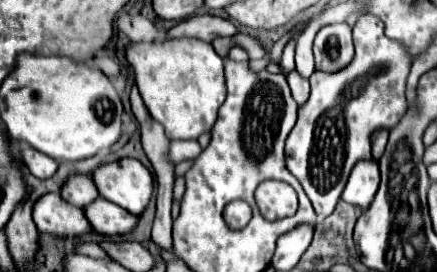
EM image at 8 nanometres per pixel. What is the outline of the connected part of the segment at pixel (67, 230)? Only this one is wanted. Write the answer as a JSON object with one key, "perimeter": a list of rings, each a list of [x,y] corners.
{"perimeter":[[[49,193],[33,207],[33,221],[39,233],[55,237],[81,237],[91,231],[91,223],[85,213],[67,201],[59,193]]]}

